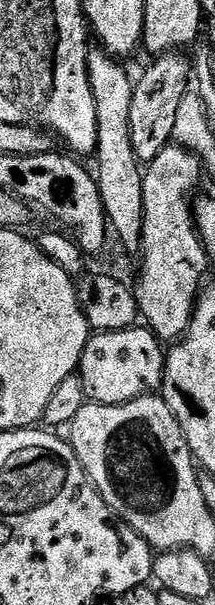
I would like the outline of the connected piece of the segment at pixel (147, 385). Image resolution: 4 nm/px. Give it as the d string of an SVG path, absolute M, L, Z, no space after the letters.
M136 324L129 330L92 333L79 361L78 373L82 377L84 390L94 401L102 406L116 406L158 391L163 385L164 365L164 343L150 329Z

